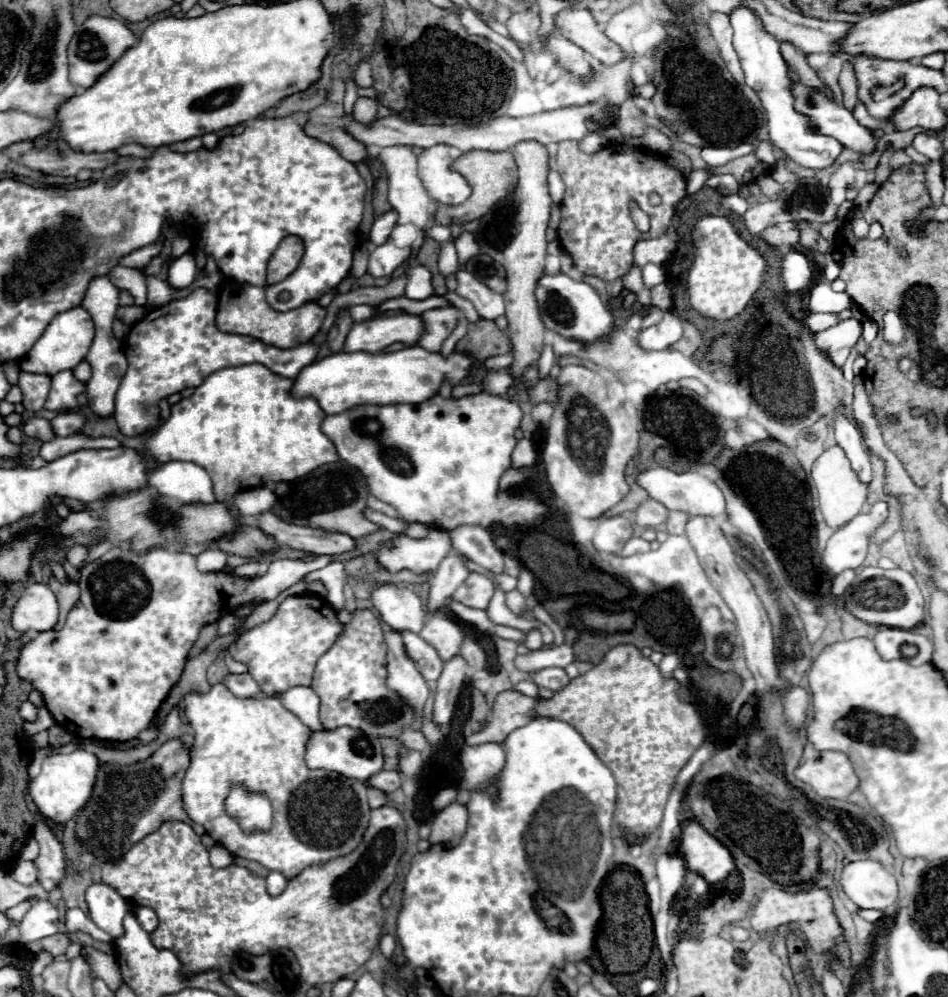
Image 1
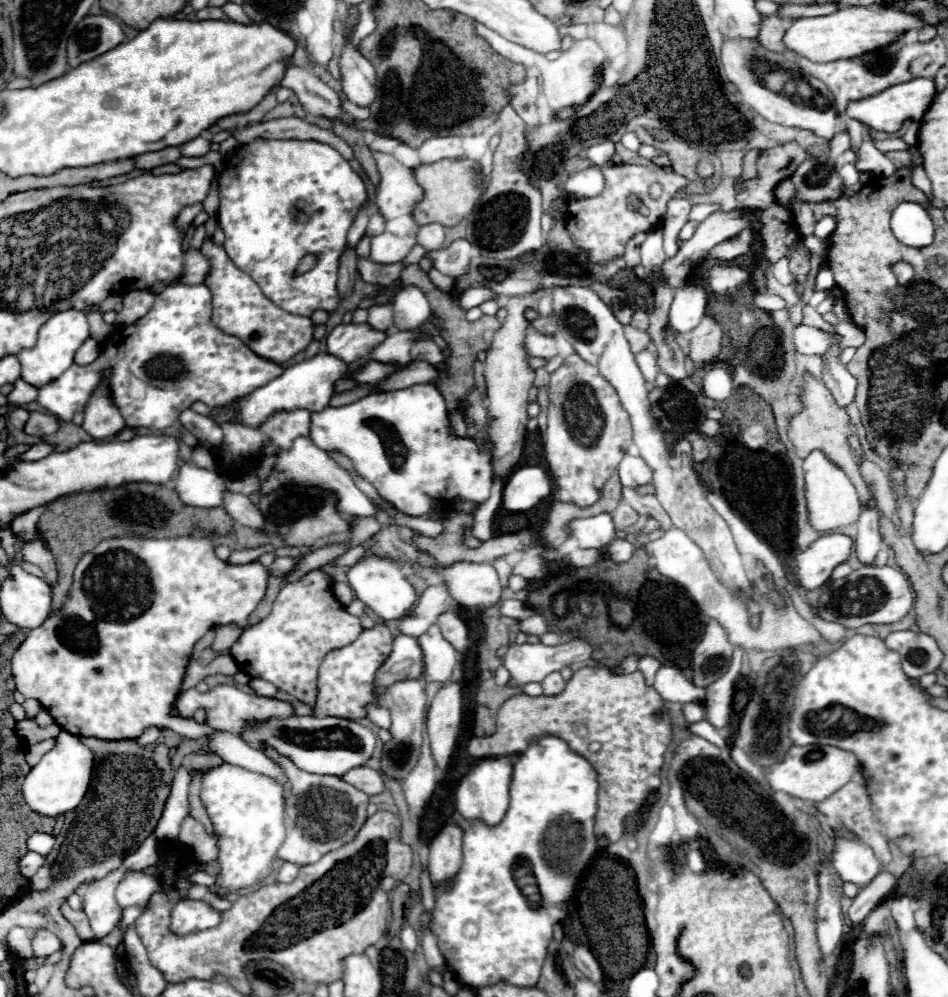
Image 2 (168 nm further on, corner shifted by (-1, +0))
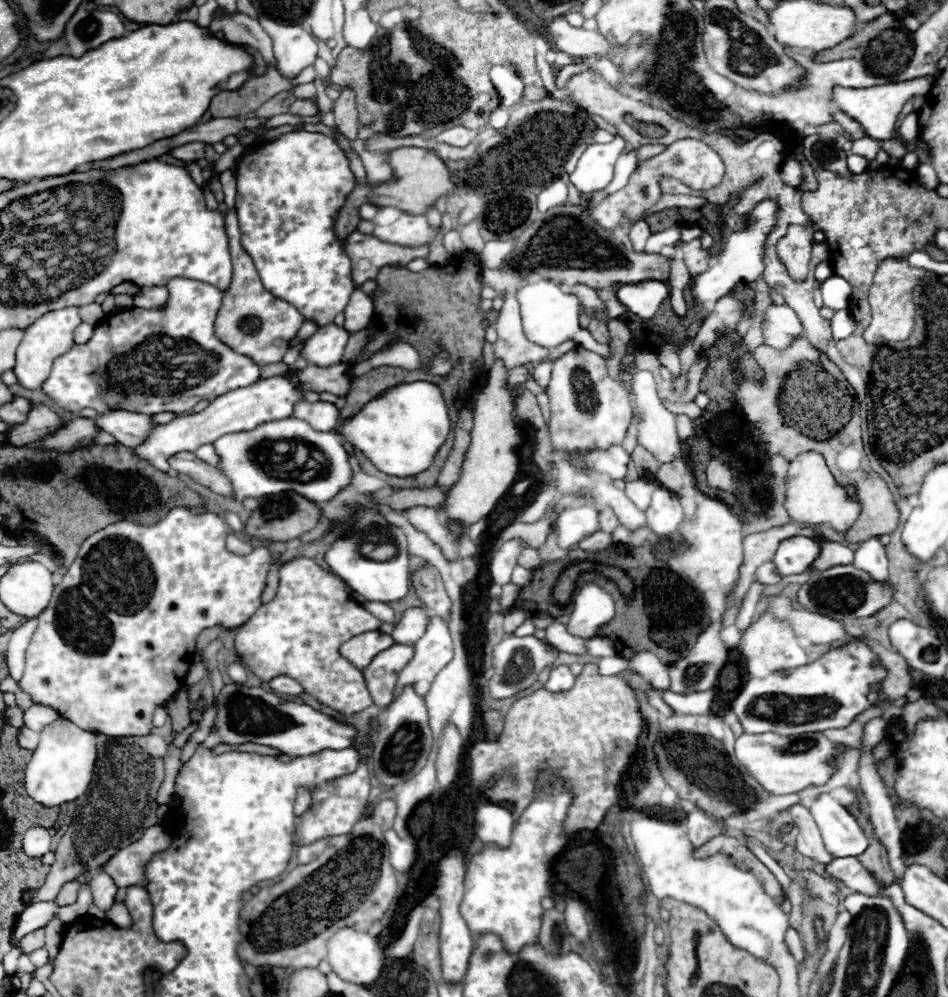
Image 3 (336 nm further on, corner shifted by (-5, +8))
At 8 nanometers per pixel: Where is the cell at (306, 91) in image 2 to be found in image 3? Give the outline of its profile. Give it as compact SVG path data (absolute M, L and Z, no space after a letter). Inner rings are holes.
M218 8L216 14L214 14L214 20L210 24L210 30L222 32L228 42L252 46L254 50L258 50L262 54L262 58L268 66L276 68L276 58L274 58L274 52L272 52L272 40L260 28L256 18L242 14L242 12L226 14L224 10Z

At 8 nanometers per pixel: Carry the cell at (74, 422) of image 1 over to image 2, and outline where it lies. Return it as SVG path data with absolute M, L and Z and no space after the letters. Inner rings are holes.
M30 412L30 418L24 424L24 432L30 436L38 436L38 438L56 432L56 428L58 428L56 418L44 412Z

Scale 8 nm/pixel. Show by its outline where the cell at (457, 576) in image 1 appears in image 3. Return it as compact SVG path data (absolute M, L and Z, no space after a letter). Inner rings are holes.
M426 606L408 608L394 626L394 632L392 632L394 642L414 644L426 632L428 622L430 622L430 614Z

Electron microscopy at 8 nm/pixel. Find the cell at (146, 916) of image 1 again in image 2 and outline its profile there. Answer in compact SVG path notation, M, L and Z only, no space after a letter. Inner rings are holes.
M142 870L126 872L124 880L116 888L116 900L122 908L126 906L146 906L152 892L160 888L160 880Z

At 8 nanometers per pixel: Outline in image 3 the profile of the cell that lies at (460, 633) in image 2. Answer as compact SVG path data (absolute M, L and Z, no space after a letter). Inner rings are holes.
M424 566L418 572L412 574L412 586L416 588L416 594L420 596L420 600L434 610L436 616L450 620L452 614L452 602L444 590L442 578L438 574L436 568L432 566Z

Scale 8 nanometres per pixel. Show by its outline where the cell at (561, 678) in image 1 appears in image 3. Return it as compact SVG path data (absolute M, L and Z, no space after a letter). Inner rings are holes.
M556 666L556 668L552 668L550 678L544 684L544 688L550 692L564 692L564 690L570 690L572 684L574 684L574 676L572 676L570 668L568 666Z

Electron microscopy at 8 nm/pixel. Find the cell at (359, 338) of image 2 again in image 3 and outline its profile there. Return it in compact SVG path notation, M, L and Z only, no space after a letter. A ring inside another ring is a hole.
M336 324L320 326L318 332L312 334L310 340L306 342L302 356L316 366L338 364L342 362L342 352L344 352L348 338L350 334L342 326L336 326Z

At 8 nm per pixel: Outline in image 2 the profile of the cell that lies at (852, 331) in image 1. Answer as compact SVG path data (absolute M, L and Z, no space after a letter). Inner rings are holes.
M796 326L794 328L794 346L800 354L824 354L834 338L812 326Z

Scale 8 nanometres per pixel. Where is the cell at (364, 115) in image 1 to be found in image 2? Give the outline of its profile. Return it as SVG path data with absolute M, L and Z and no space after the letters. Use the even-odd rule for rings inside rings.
M348 6L348 20L346 30L348 36L344 38L342 54L340 54L340 84L342 92L348 96L350 102L358 106L370 106L376 98L376 74L368 58L354 46L354 28L358 24L358 6Z

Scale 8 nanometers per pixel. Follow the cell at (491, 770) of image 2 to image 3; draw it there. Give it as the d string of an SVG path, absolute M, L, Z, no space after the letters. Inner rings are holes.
M480 796L476 800L474 818L476 818L476 834L482 842L500 844L500 846L510 844L510 834L512 834L512 824L514 824L510 810Z

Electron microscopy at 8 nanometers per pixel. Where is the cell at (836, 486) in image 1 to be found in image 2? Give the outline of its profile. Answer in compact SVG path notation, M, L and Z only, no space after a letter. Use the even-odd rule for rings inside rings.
M818 450L810 452L804 458L802 470L804 470L804 496L806 496L806 508L808 508L808 522L814 530L830 532L830 530L854 524L860 518L860 500L854 484L822 452Z

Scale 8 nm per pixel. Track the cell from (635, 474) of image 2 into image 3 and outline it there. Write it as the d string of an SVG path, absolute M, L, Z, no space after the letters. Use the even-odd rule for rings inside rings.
M612 446L604 452L588 452L580 456L580 460L582 462L586 460L588 472L604 472L612 480L618 480L618 478L626 478L630 454L622 446Z

